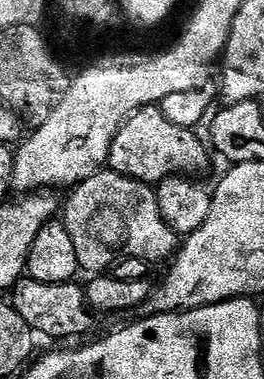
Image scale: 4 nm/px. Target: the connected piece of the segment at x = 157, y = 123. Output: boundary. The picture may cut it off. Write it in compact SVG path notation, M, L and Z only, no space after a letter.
M150 104L147 108L136 110L119 126L110 147L109 171L119 172L129 180L138 180L151 186L161 184L169 176L201 177L201 172L210 164L211 153L204 140L202 145L198 134L192 128L172 126L158 105Z

